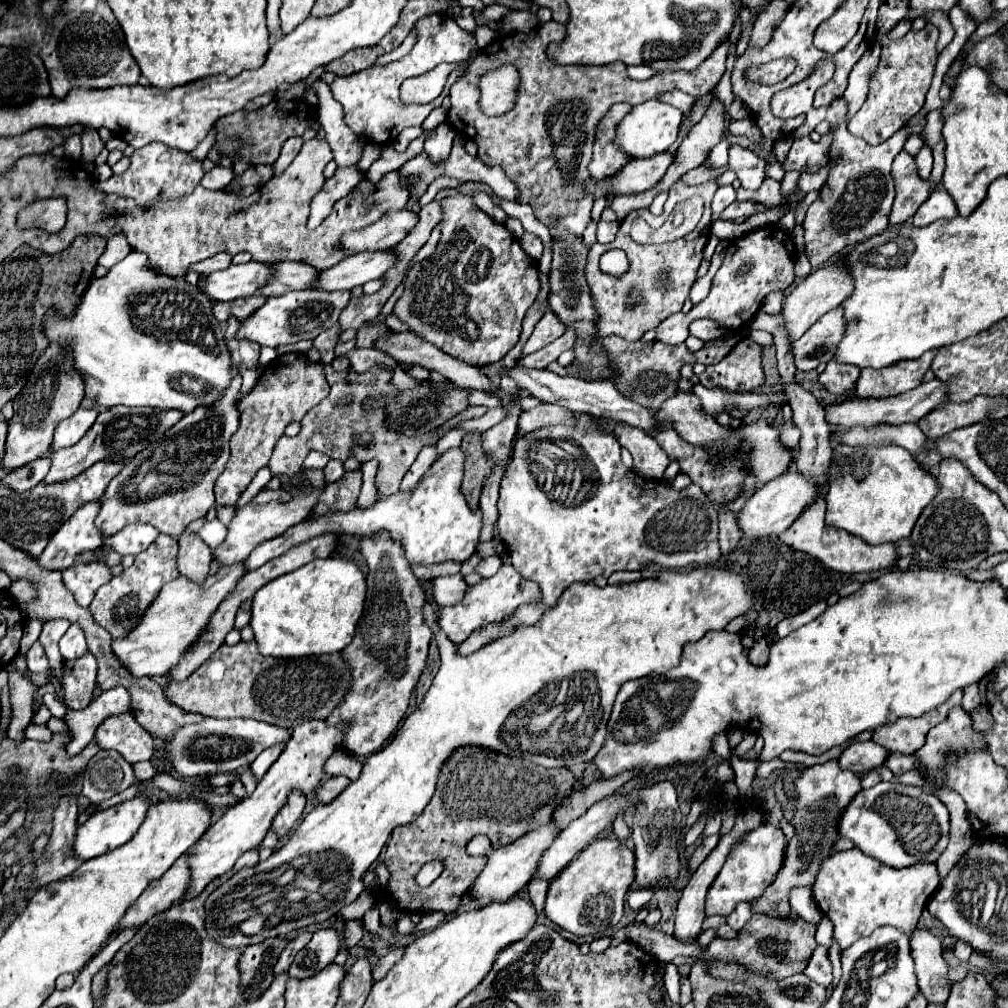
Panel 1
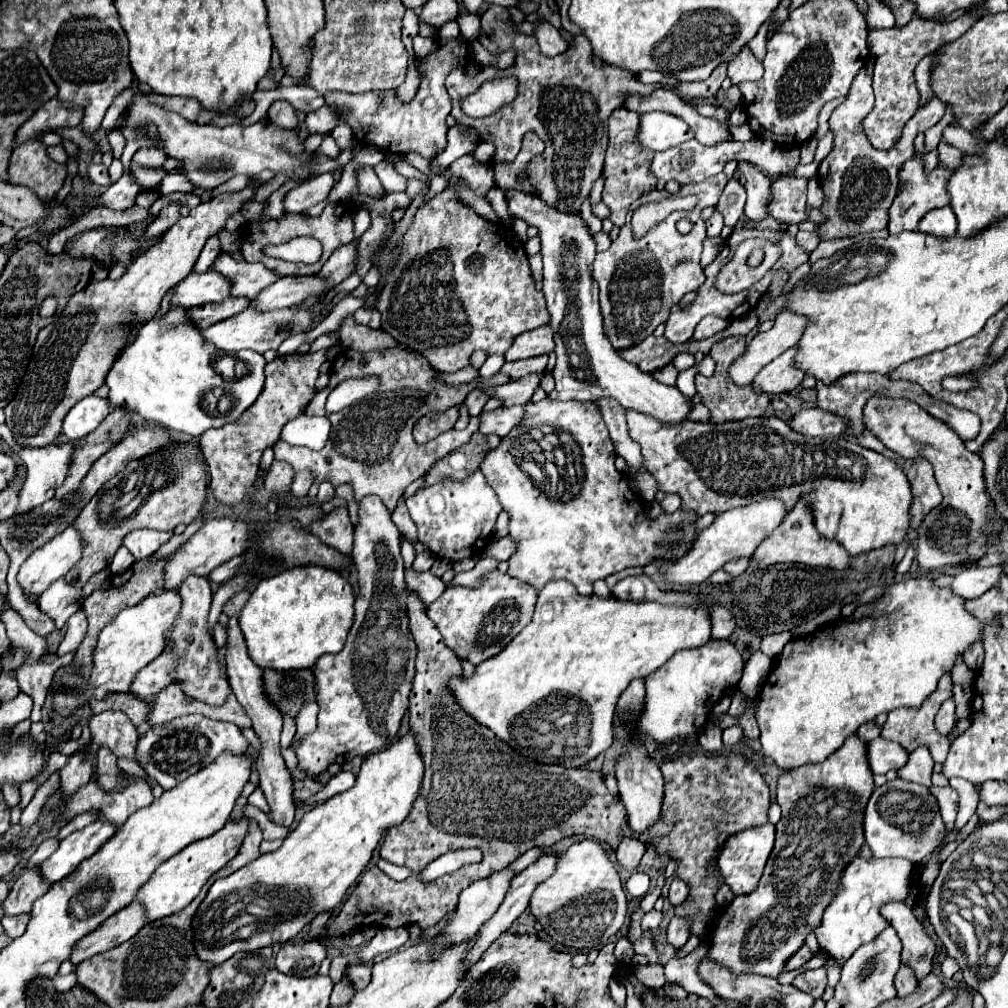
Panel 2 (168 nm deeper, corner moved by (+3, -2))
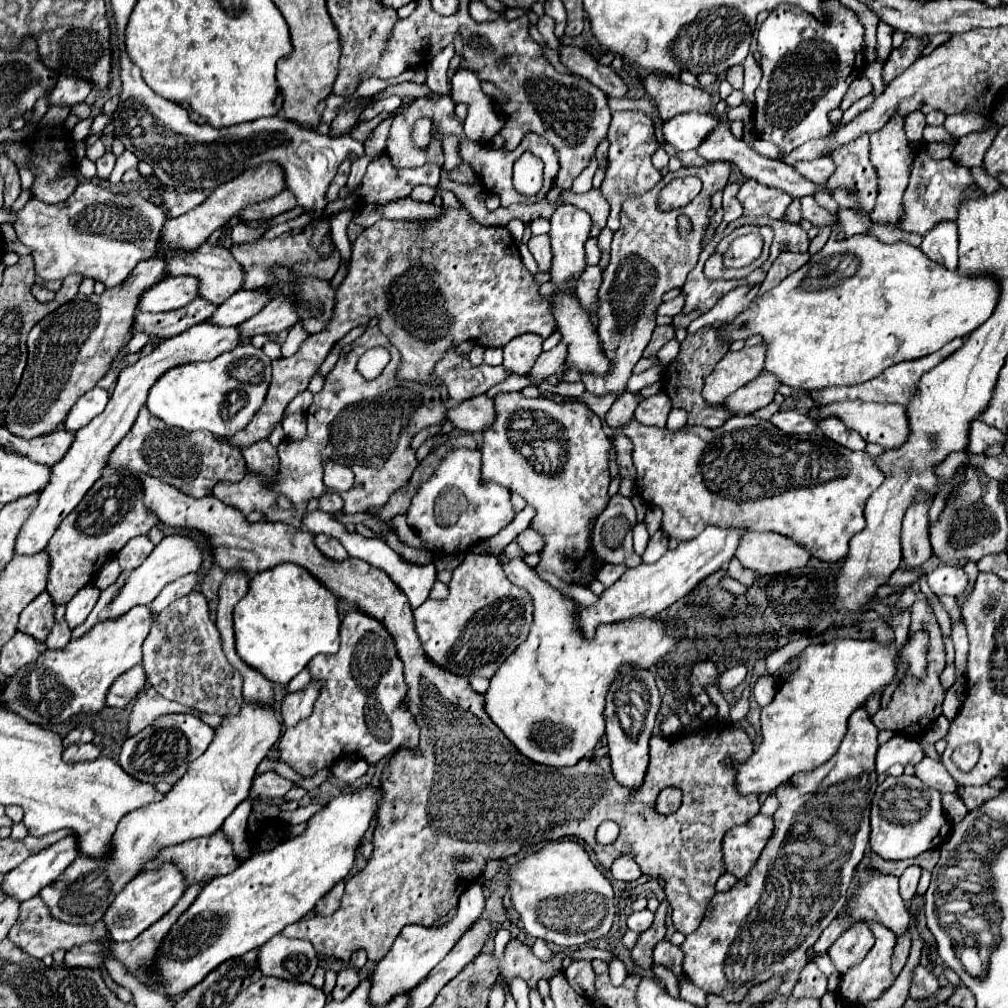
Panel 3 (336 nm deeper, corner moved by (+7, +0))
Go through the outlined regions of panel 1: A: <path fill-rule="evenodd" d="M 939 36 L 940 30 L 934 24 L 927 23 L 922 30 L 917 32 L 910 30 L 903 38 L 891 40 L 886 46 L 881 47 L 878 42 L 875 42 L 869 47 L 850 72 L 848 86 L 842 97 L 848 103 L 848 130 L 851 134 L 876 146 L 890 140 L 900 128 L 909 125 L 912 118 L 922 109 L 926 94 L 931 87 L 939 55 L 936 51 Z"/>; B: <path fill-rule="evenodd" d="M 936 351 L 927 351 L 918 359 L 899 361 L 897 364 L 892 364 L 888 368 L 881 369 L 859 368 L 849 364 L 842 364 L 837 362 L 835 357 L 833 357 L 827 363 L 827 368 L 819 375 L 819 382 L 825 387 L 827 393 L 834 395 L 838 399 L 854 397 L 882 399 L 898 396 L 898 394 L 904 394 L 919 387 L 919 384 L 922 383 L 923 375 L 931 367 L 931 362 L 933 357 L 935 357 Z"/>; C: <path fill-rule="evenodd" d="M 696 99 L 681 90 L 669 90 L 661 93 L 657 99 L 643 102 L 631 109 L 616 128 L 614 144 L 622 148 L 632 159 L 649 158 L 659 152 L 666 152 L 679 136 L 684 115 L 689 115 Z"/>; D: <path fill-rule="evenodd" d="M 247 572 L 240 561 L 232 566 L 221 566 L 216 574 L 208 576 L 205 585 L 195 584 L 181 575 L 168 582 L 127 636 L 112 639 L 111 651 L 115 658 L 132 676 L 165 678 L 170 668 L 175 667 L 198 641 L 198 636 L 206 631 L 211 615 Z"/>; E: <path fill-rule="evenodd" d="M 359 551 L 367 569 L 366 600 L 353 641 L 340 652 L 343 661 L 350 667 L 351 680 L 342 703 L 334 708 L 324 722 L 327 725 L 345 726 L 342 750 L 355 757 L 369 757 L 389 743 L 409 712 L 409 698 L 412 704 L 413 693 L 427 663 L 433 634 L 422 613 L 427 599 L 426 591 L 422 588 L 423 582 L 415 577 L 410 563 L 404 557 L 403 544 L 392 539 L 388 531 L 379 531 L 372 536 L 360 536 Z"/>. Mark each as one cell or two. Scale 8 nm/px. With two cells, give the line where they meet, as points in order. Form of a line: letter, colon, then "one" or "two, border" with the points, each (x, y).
A: two, border (882, 47), (877, 66), (869, 78), (866, 98), (849, 120)
B: two, border (862, 368), (855, 384), (856, 396)
C: two, border (656, 99), (676, 107), (683, 115)
D: one
E: one

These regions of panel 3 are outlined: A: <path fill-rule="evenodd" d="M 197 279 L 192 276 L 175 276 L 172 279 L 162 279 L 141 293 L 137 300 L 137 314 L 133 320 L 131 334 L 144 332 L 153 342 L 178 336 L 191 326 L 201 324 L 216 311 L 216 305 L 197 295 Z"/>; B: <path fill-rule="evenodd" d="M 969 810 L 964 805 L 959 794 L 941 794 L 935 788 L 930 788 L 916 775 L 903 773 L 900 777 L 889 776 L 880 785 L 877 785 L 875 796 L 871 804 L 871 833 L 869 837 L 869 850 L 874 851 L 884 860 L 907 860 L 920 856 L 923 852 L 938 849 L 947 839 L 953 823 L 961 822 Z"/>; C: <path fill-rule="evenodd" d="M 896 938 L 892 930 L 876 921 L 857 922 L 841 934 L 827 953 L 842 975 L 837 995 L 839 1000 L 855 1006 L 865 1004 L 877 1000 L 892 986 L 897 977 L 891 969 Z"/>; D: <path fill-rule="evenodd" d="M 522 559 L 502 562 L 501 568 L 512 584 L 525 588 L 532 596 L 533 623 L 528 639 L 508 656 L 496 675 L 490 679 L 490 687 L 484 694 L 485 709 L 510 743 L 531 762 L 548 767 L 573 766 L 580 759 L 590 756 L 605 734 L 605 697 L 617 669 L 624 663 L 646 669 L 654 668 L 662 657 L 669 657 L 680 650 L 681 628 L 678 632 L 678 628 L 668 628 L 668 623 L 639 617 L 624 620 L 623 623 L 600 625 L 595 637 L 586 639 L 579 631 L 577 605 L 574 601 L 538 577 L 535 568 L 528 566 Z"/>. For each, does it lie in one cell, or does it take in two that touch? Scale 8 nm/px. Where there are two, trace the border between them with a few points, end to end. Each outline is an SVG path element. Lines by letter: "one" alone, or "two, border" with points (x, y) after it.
A: two, border (199, 297), (179, 308), (168, 311), (155, 313), (137, 311)
B: two, border (941, 794), (944, 813), (952, 823)
C: two, border (865, 921), (866, 927), (873, 936), (873, 943), (866, 955), (842, 976)
D: one

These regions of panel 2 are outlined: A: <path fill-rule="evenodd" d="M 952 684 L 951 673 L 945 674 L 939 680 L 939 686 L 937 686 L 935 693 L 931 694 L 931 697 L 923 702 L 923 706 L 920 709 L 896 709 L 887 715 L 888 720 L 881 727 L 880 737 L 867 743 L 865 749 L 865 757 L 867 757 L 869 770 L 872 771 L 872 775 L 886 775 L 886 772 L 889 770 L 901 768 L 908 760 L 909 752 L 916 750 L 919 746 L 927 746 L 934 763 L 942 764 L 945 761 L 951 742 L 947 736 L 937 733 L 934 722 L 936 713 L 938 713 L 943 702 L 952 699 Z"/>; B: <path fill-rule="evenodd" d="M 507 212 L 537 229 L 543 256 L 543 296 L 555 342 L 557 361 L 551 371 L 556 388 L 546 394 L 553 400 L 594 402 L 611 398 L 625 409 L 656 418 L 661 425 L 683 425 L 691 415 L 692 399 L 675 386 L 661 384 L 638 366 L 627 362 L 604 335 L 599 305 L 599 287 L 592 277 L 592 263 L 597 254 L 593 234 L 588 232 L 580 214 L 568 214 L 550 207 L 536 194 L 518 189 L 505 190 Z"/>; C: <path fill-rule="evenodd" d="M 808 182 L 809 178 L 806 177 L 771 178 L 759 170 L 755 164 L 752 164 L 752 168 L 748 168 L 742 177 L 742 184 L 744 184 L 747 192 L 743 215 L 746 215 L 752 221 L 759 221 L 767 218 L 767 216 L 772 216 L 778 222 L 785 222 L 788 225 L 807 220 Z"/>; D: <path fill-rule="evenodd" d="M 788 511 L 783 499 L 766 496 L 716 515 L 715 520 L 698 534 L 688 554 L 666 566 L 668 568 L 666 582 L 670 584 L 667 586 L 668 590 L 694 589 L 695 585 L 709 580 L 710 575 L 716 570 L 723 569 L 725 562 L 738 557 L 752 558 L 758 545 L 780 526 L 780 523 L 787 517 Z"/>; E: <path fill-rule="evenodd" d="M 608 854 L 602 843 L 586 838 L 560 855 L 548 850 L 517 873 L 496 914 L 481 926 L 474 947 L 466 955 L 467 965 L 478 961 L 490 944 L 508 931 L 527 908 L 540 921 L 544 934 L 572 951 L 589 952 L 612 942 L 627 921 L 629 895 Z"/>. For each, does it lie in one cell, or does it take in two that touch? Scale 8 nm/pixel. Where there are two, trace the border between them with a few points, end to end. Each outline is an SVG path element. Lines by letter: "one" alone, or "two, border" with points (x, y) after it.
A: two, border (880, 737), (898, 742), (908, 752)
B: one
C: two, border (772, 178), (769, 186), (769, 198), (765, 203), (767, 215)
D: one
E: two, border (559, 855), (551, 875), (544, 879), (531, 894), (529, 907)

